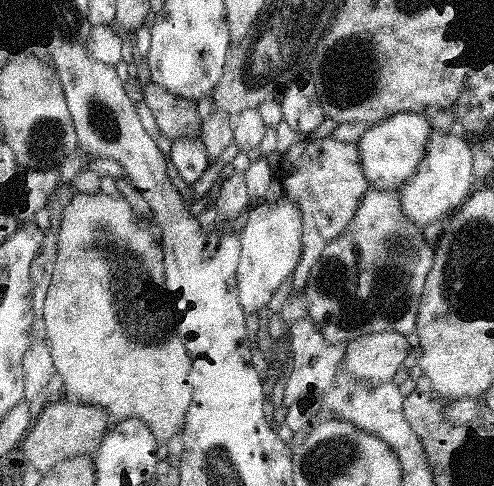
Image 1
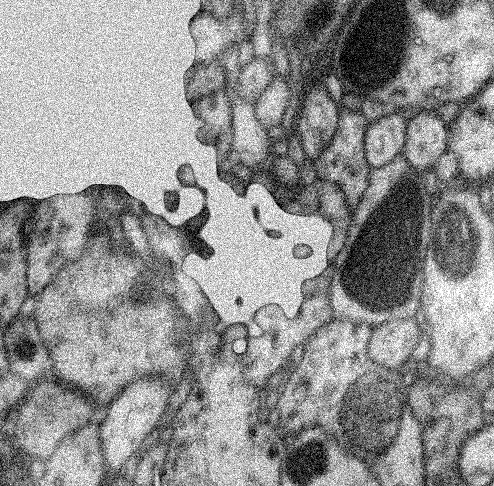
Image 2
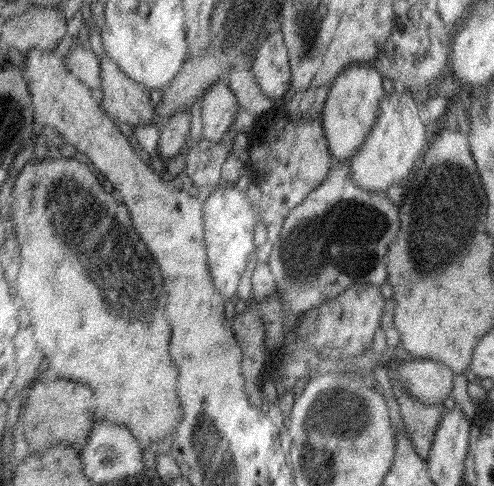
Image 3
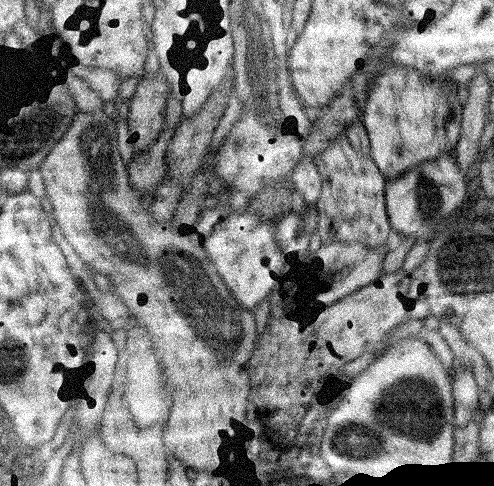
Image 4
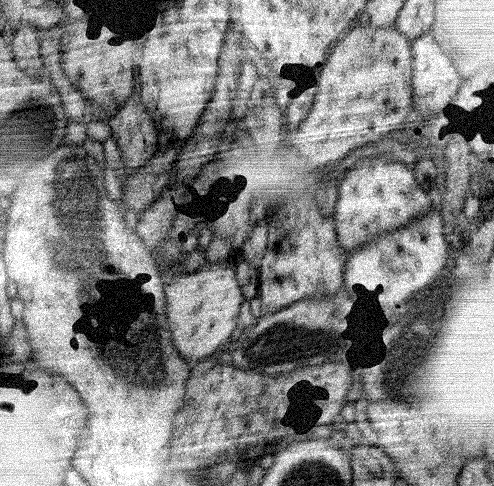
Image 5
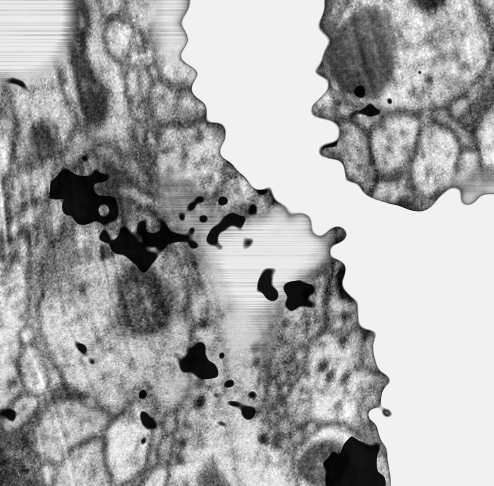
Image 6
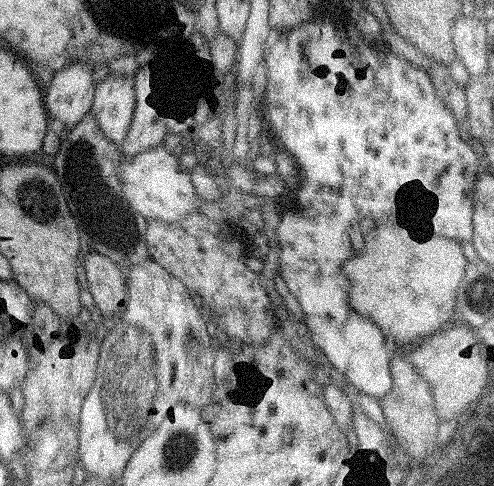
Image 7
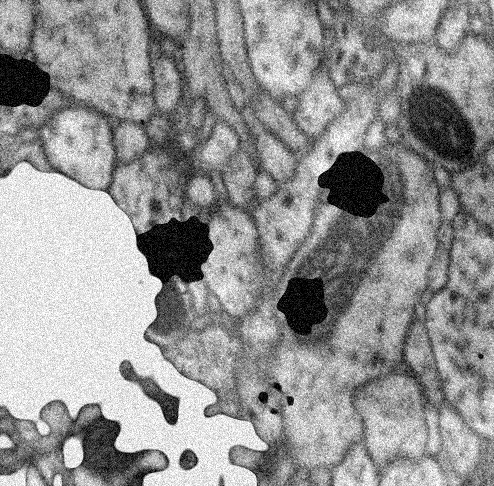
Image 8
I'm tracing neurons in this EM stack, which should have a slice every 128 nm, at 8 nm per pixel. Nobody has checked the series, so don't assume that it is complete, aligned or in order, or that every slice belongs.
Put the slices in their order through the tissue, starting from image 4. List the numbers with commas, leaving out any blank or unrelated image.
4, 5, 8, 3, 1, 6, 2, 7

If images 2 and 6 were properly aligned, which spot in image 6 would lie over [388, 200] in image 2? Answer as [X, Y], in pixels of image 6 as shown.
[396, 199]

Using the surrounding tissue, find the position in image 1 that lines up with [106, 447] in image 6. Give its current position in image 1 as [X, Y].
[104, 448]

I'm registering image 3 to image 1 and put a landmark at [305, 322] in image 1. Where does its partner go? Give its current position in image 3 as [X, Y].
[282, 274]

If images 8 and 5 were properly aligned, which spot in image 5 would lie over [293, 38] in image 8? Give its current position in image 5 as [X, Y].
[176, 45]

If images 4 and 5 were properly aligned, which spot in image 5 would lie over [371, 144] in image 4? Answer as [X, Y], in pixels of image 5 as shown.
[332, 224]

